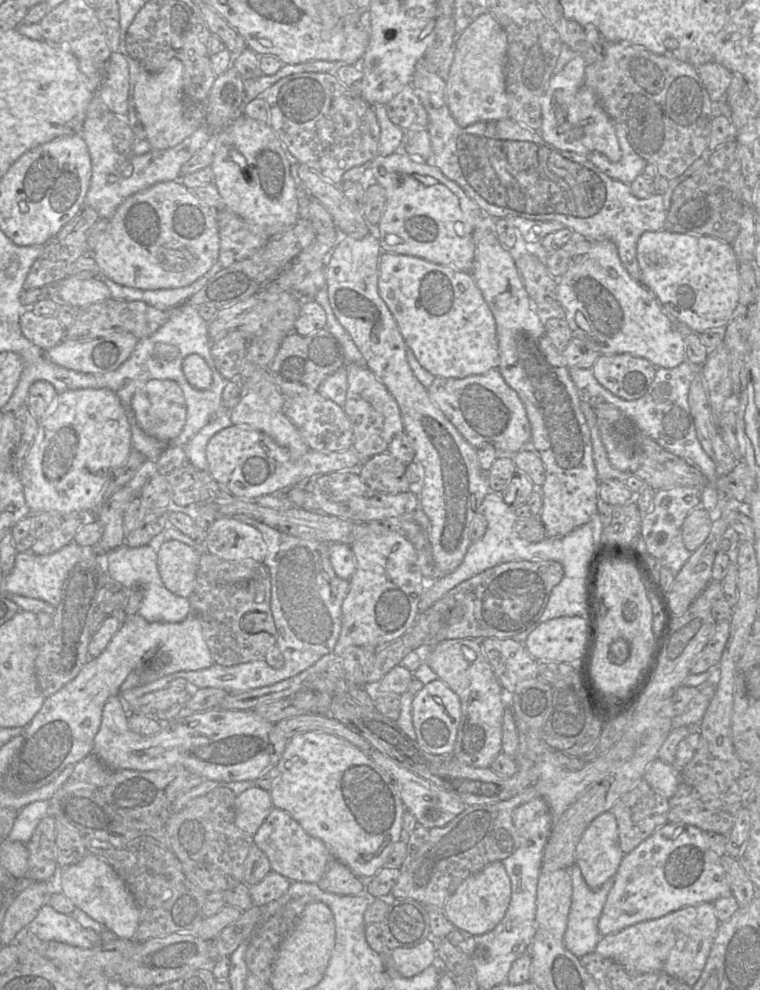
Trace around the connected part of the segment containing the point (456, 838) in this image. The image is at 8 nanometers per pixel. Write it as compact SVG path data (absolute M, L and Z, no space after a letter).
M534 786L527 787L520 794L492 804L467 806L466 809L444 827L427 828L417 826L409 836L403 836L406 841L406 856L399 867L399 878L391 890L390 898L410 898L422 905L434 905L443 908L446 900L457 887L469 876L479 872L487 865L502 861L512 855L521 844L519 835L512 821L512 812L519 806L539 797Z

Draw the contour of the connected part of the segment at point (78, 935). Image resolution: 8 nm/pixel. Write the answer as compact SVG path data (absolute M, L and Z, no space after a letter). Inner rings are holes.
M51 905L42 907L27 928L44 941L61 942L83 949L96 946L86 938L85 928L79 922L70 914L56 911Z

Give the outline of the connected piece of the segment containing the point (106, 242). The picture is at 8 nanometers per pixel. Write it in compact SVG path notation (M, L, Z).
M176 180L156 183L126 198L118 206L113 215L107 219L106 228L99 236L97 236L97 244L94 249L90 250L89 255L95 259L101 270L102 276L117 284L143 290L170 289L188 286L204 275L218 262L219 246L220 238L217 222L217 208L210 207L201 202L189 188L185 187L180 182L180 180Z

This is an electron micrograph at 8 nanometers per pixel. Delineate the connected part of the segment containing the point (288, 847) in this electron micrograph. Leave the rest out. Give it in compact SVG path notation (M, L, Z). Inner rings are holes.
M273 807L268 817L253 835L254 844L269 859L271 870L291 881L317 884L333 859L328 847L318 838L307 834L286 811Z

